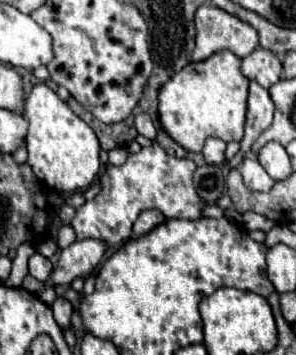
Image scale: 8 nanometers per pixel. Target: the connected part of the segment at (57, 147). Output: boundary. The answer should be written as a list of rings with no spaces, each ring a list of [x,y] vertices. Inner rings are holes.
[[[46,83],[34,85],[28,93],[24,103],[24,117],[28,119],[28,165],[32,167],[34,175],[50,189],[58,189],[62,193],[86,191],[100,169],[100,145],[90,125],[74,115],[72,109],[60,101],[56,91]]]

